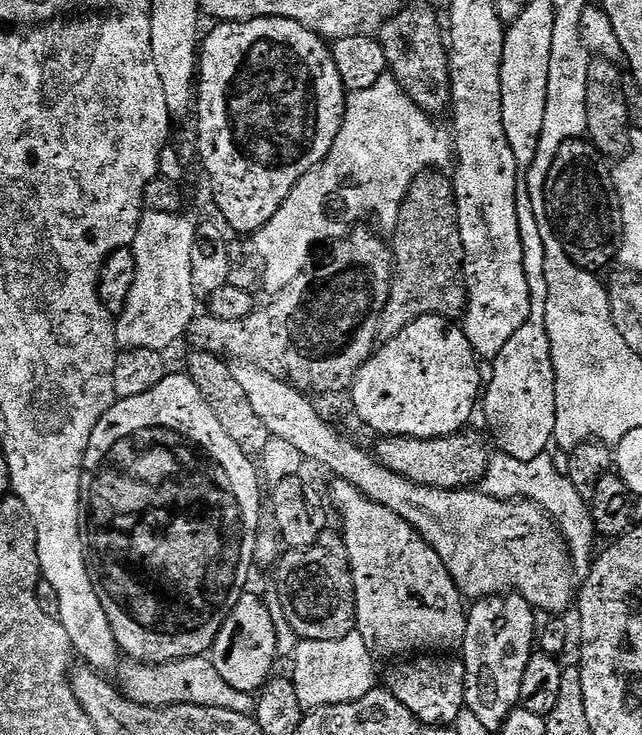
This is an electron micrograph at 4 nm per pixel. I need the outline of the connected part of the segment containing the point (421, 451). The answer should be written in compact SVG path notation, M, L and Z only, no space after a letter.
M461 430L453 436L439 436L433 440L419 440L413 436L386 436L377 439L374 455L382 466L416 484L427 488L464 490L481 479L490 457L490 452L484 449L483 442L468 431Z

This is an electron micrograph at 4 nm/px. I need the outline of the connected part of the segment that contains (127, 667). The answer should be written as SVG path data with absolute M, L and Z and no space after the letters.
M193 654L186 659L172 660L165 664L149 665L143 662L126 662L118 670L120 688L125 699L147 708L162 708L174 704L210 706L230 709L249 715L255 707L251 693L234 690L214 669L209 657Z

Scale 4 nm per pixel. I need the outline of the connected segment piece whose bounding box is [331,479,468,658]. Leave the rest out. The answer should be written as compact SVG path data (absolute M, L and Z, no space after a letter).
M333 479L331 483L332 504L344 527L342 543L352 572L356 599L354 631L366 642L366 650L376 658L404 658L409 654L444 654L449 651L447 648L459 649L466 634L466 604L436 552L402 517L363 496L350 482Z

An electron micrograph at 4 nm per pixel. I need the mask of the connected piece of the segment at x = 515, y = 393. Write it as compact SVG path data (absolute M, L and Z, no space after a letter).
M520 190L516 194L516 210L518 214L518 230L520 231L520 238L522 242L522 266L524 267L524 274L526 276L526 286L530 290L530 314L526 318L526 322L522 322L522 326L518 326L518 331L512 335L510 342L506 342L506 346L502 346L502 350L497 354L495 360L491 361L490 368L492 373L487 373L486 383L482 388L482 412L484 408L484 424L488 427L488 432L492 435L492 440L496 444L495 449L501 453L506 454L518 461L532 461L536 457L543 455L554 440L554 418L556 417L556 407L554 406L554 362L550 354L550 338L546 334L546 302L548 301L548 291L546 290L546 282L544 281L544 249L542 247L542 235L540 236L540 228L536 225L536 212L538 216L538 208L534 205L533 197L529 196L527 191Z

